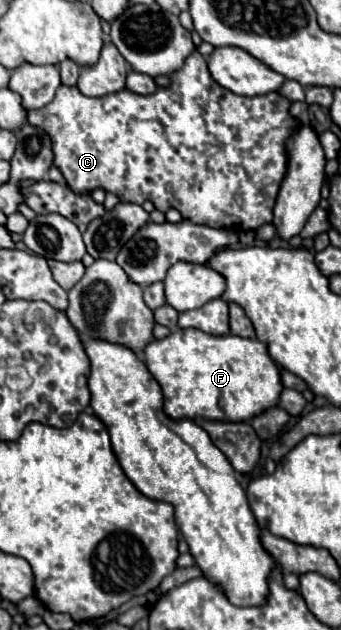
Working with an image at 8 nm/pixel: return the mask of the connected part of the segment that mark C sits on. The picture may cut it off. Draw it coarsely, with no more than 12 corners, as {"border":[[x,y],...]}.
{"border":[[193,51],[153,95],[61,85],[27,123],[73,193],[273,219],[297,121]]}

